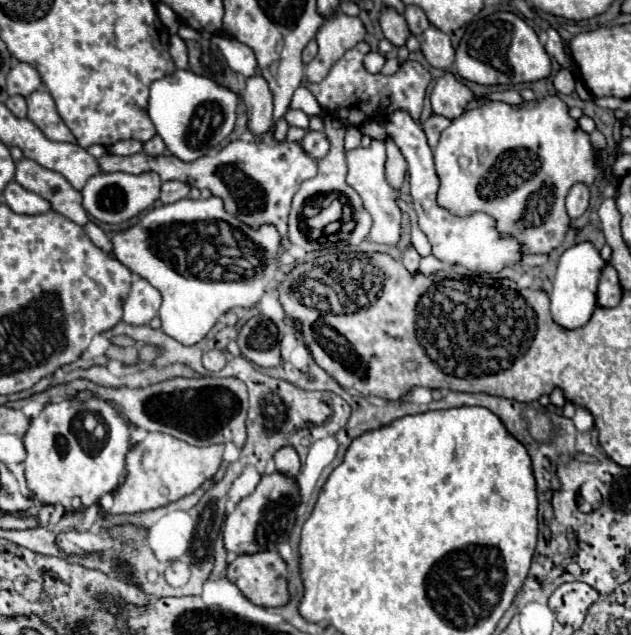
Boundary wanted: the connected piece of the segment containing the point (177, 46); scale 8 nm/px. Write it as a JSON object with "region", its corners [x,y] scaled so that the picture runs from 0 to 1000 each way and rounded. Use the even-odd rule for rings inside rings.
{"region":[[[282,55],[269,58],[269,87],[279,99],[282,109],[295,109],[298,106],[298,87],[295,87],[295,71]]]}

